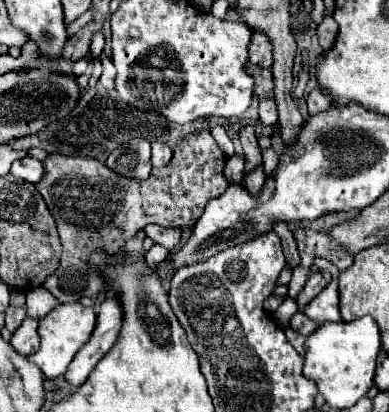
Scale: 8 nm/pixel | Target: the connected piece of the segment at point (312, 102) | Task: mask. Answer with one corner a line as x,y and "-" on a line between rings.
315,88
309,98
307,98
307,110
309,110
309,116
315,116
315,114
321,114
321,112
327,112
331,108
331,100
323,96
323,92
319,88

